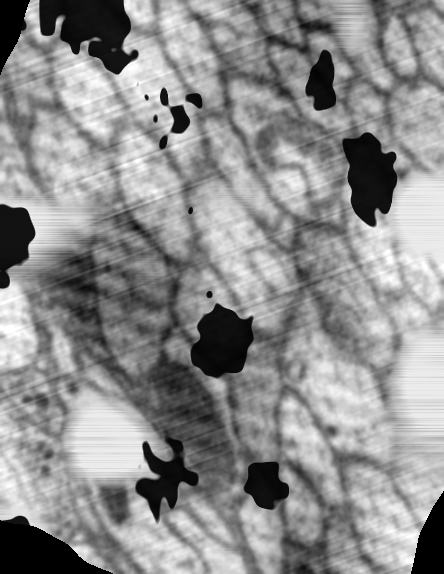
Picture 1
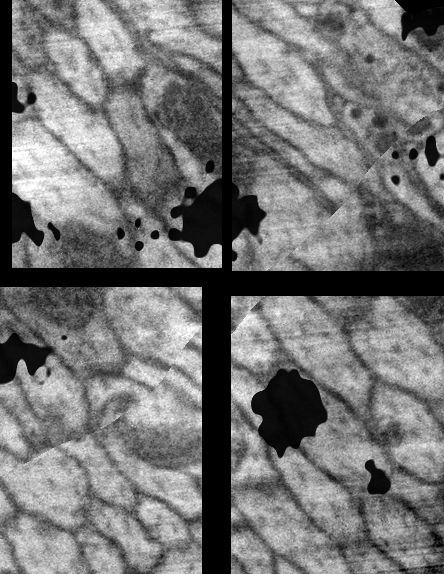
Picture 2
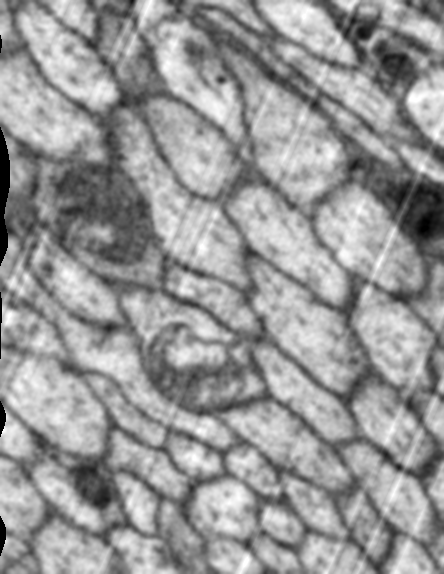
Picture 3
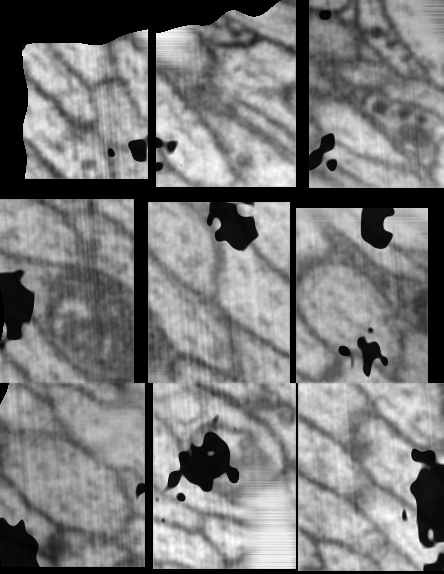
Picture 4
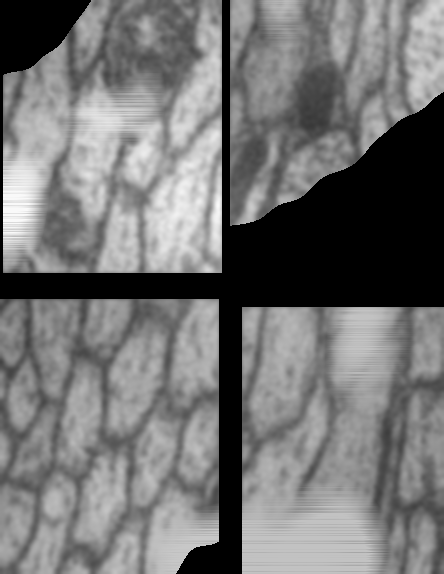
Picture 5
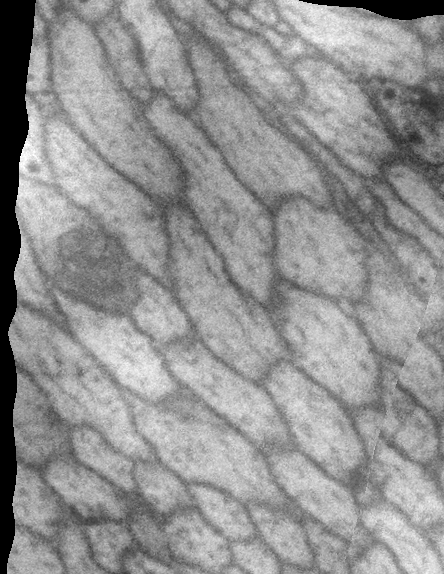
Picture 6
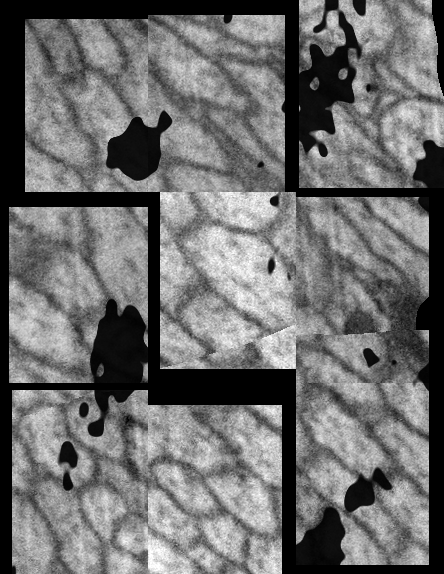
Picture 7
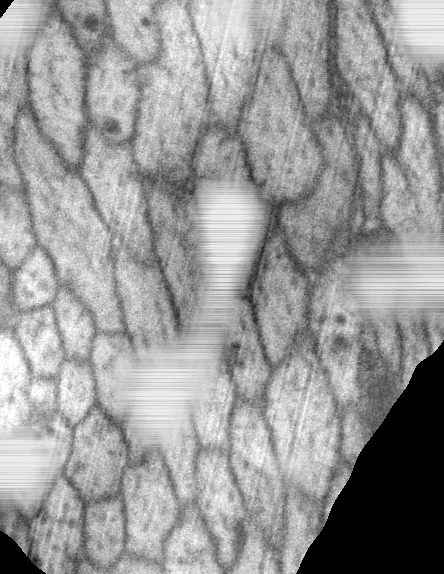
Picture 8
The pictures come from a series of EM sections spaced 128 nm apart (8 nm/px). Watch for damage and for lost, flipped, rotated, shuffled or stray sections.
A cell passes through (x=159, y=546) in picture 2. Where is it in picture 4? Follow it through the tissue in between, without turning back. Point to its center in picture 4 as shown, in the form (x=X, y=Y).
(x=169, y=543)

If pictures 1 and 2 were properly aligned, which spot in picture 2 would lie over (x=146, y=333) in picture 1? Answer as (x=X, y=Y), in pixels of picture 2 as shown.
(x=283, y=228)

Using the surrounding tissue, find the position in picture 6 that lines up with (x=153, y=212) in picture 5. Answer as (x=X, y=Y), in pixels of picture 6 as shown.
(x=233, y=361)

